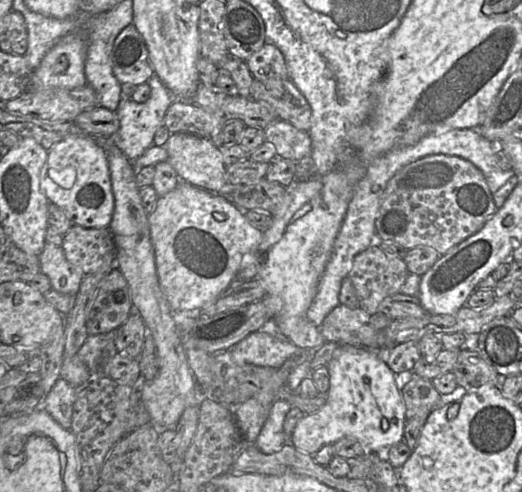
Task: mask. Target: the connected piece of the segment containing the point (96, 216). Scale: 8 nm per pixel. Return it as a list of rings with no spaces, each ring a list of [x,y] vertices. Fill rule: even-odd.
[[[69,136],[50,148],[41,169],[41,190],[50,203],[64,211],[73,225],[109,228],[115,202],[108,156],[95,140]]]

